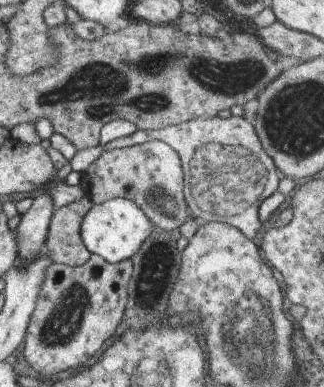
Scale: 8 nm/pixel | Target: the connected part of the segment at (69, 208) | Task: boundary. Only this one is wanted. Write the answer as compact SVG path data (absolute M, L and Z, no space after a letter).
M85 197L78 202L55 208L45 246L56 264L77 267L86 264L92 254L81 239L81 224L93 204Z

